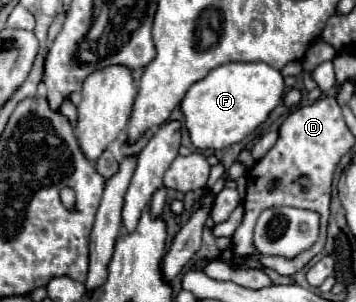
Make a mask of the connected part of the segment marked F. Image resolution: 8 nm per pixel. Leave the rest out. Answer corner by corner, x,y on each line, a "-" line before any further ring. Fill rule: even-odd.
224,63
196,81
184,101
184,125
198,149
224,149
248,137
276,109
286,91
284,77
268,63

